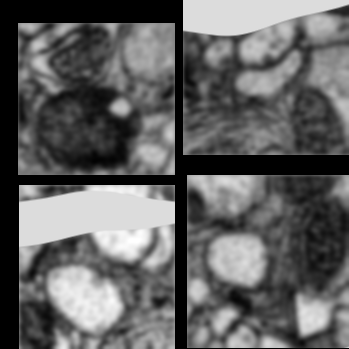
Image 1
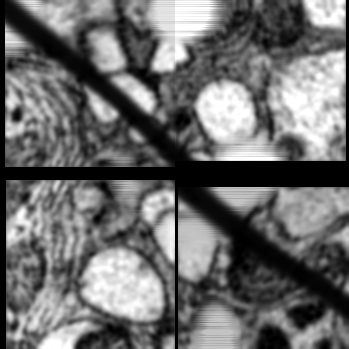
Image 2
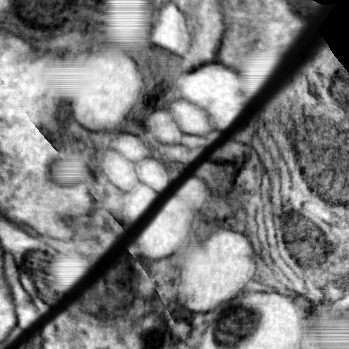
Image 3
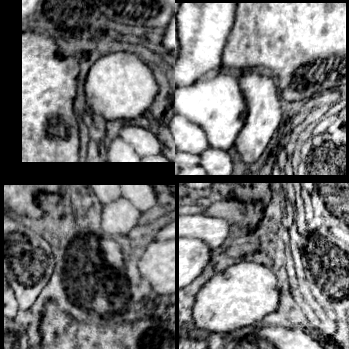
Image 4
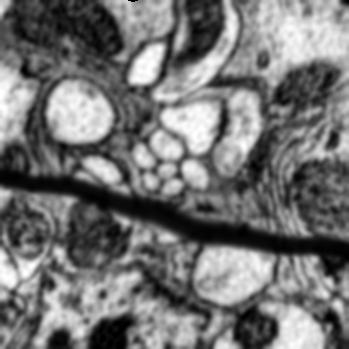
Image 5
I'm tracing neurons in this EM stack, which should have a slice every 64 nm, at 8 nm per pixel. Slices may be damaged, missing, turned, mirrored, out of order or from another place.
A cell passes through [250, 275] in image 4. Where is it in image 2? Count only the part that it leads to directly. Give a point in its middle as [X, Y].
[125, 286]

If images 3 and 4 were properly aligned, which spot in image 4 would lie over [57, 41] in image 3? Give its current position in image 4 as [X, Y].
[82, 44]

